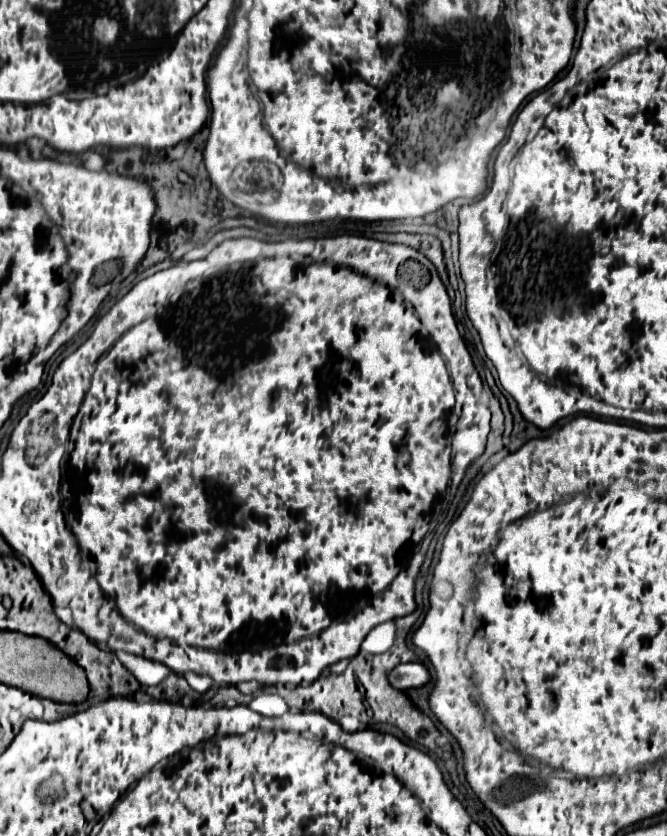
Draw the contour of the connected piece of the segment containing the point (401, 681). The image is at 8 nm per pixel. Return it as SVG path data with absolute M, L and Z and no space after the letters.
M410 662L410 664L400 664L390 672L390 684L398 690L408 690L408 688L420 688L430 682L430 672L424 664L420 662Z

